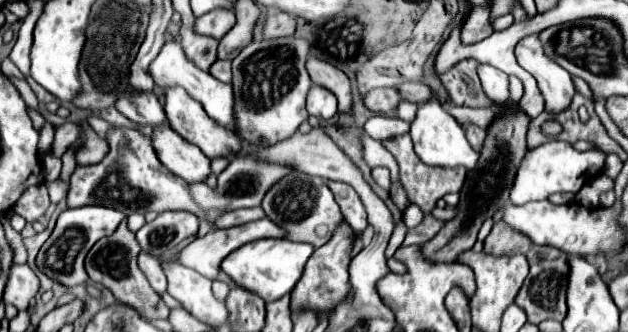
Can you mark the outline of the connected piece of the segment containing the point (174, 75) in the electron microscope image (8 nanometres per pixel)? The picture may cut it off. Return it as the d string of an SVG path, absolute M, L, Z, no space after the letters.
M165 41L165 47L161 49L161 53L157 55L157 59L153 61L153 65L149 67L155 79L155 85L159 87L169 87L169 85L181 85L183 89L187 89L187 93L197 99L207 115L217 121L221 127L237 133L237 125L235 125L235 111L233 111L233 89L229 83L221 83L219 79L215 79L211 73L201 71L193 61L189 61L181 49L179 43L175 41Z

